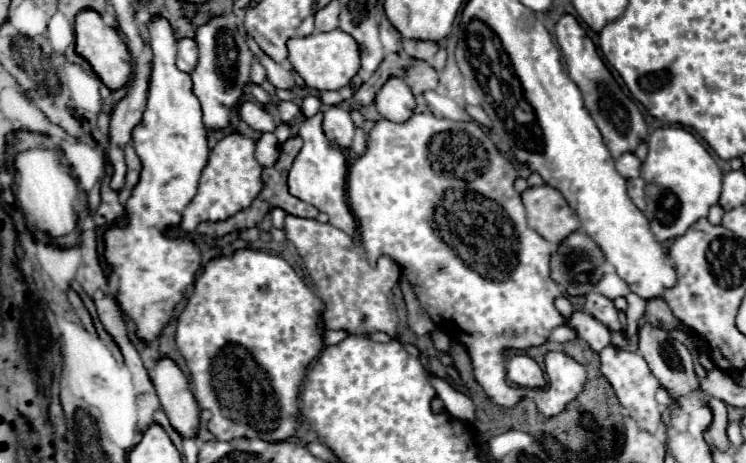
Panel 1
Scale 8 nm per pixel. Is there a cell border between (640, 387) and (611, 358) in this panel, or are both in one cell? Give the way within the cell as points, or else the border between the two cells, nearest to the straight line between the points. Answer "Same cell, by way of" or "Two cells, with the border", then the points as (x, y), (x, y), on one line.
Same cell, by way of (626, 378)

